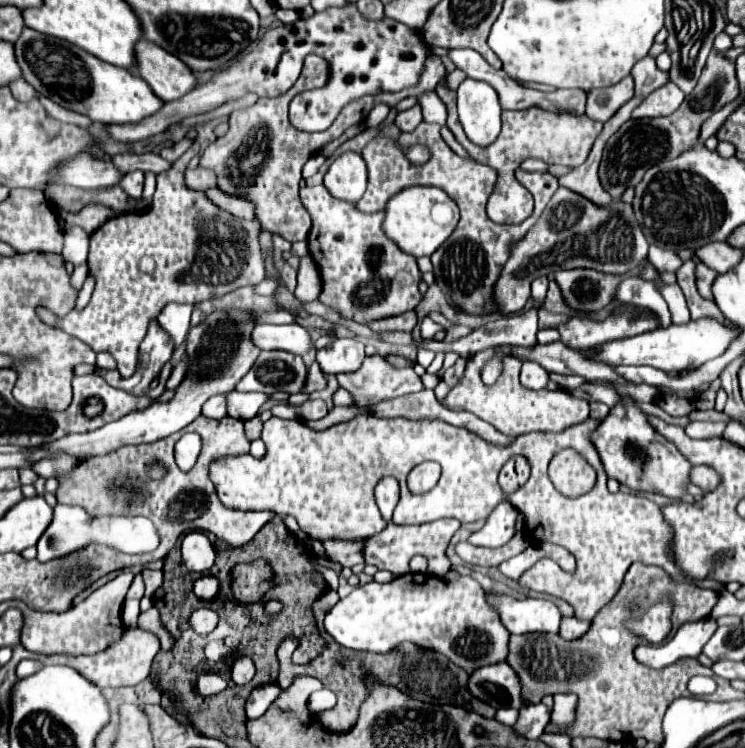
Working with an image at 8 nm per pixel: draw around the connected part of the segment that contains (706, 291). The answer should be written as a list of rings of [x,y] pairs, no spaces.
[[[697,262],[697,288],[699,288],[699,294],[703,298],[713,298],[713,292],[711,292],[711,286],[717,278],[717,272],[711,270],[709,266],[705,266],[703,262]]]

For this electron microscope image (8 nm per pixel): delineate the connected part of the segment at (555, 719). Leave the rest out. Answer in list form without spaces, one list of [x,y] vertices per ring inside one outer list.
[[[555,694],[555,706],[553,706],[553,714],[551,714],[551,722],[557,724],[559,728],[565,728],[571,724],[571,720],[575,718],[575,704],[577,704],[577,696],[575,694]]]

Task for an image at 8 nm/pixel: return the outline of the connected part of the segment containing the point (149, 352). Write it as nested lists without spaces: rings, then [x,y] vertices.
[[[155,322],[151,324],[143,344],[139,346],[139,368],[135,370],[133,376],[123,378],[117,370],[111,372],[97,370],[97,372],[105,376],[107,384],[131,392],[133,396],[143,396],[149,390],[149,384],[159,376],[165,362],[171,360],[171,352],[173,352],[171,340],[167,340],[167,334]]]

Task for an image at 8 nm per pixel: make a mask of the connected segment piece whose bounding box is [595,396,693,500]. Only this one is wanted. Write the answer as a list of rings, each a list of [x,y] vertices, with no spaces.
[[[621,396],[621,402],[611,408],[609,416],[595,430],[595,446],[599,448],[607,476],[617,478],[631,490],[657,492],[673,500],[683,500],[687,496],[693,464],[679,452],[673,442],[655,432],[647,420],[647,414],[631,396]]]

